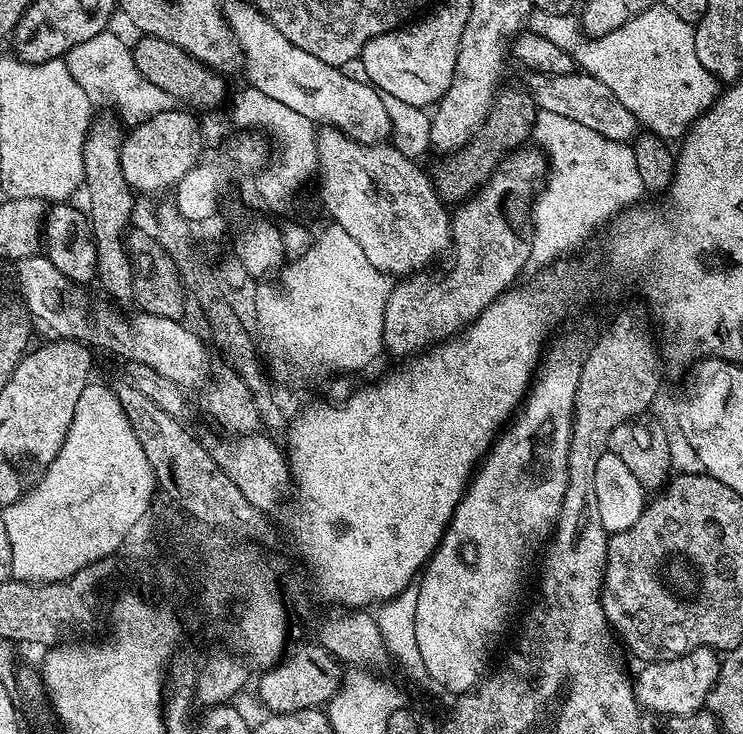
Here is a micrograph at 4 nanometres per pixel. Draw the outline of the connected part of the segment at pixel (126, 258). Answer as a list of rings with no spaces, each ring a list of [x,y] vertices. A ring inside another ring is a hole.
[[[102,120],[93,123],[88,136],[85,140],[83,158],[84,158],[84,190],[87,190],[90,200],[88,210],[89,221],[92,225],[93,240],[96,243],[96,264],[97,264],[97,281],[100,280],[101,286],[114,298],[118,300],[132,300],[132,261],[123,236],[129,229],[129,222],[134,208],[135,195],[130,191],[124,176],[121,174],[121,148],[123,146],[124,132],[120,130],[119,123],[112,123],[108,120]]]

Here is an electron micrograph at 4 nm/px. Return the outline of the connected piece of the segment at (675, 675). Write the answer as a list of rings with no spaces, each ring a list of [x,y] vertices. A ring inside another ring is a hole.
[[[699,647],[674,660],[651,661],[643,668],[634,684],[637,700],[645,710],[664,714],[666,718],[691,716],[707,705],[709,691],[716,684],[721,659],[715,649]]]

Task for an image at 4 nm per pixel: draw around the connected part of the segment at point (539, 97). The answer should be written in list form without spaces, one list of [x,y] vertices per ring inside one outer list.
[[[576,70],[569,76],[544,76],[540,72],[534,72],[527,78],[526,91],[534,98],[537,109],[562,114],[571,121],[580,122],[590,130],[597,131],[606,139],[628,142],[637,135],[638,125],[634,114],[630,114],[630,110],[626,110],[626,106],[614,98],[612,91],[598,82],[598,78]]]

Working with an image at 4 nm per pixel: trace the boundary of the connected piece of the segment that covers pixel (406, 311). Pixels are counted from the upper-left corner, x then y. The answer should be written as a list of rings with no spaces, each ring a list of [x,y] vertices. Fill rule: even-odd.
[[[532,146],[511,152],[494,174],[488,177],[463,204],[451,213],[452,265],[445,276],[427,280],[427,275],[416,274],[403,279],[392,289],[386,302],[386,318],[382,322],[384,352],[392,356],[411,358],[464,331],[492,305],[499,296],[513,287],[520,271],[528,268],[531,246],[520,237],[512,225],[516,212],[512,204],[533,199],[549,169],[543,151]]]

